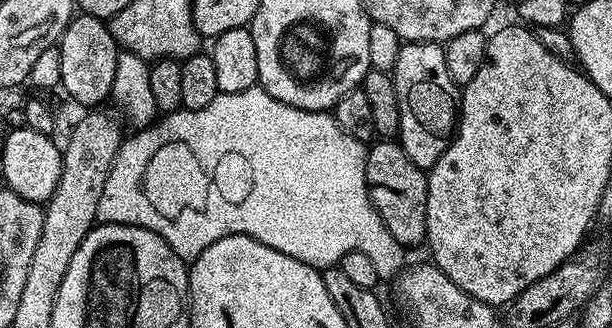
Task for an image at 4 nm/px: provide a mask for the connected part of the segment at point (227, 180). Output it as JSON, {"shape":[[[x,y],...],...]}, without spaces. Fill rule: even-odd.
{"shape":[[[259,85],[250,89],[242,89],[242,93],[219,94],[206,105],[206,109],[197,111],[170,111],[163,117],[157,118],[151,125],[137,130],[123,140],[114,157],[114,165],[110,169],[110,177],[106,177],[106,185],[102,189],[102,198],[98,200],[97,220],[100,223],[117,223],[118,225],[134,225],[142,229],[150,229],[178,253],[178,257],[185,261],[196,259],[214,241],[222,241],[227,235],[245,235],[254,237],[254,241],[262,241],[262,245],[270,245],[270,249],[278,249],[278,253],[286,253],[286,257],[294,257],[294,261],[302,261],[306,265],[323,269],[335,267],[346,253],[366,253],[374,269],[378,269],[381,280],[392,281],[406,266],[406,248],[398,245],[394,237],[390,237],[390,229],[378,217],[374,205],[368,196],[366,185],[366,157],[368,156],[365,144],[354,141],[350,133],[342,133],[338,121],[327,111],[303,111],[297,107],[286,105],[270,93],[266,93]]]}

